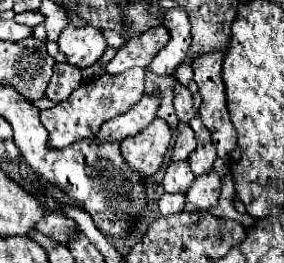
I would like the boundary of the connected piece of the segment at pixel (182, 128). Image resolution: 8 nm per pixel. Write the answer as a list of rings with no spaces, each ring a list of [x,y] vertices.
[[[178,122],[178,136],[176,136],[176,142],[172,148],[172,162],[188,160],[188,156],[194,148],[196,148],[194,130],[186,122]]]

